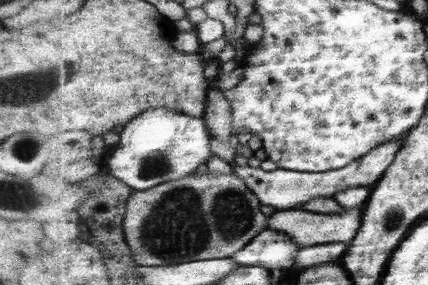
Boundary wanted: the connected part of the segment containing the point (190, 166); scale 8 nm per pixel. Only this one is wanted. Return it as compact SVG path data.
M159 107L147 109L133 117L119 134L119 144L113 153L106 153L103 161L109 175L117 177L134 191L146 191L169 181L193 176L195 169L211 157L211 138L207 121L191 117L177 109Z

